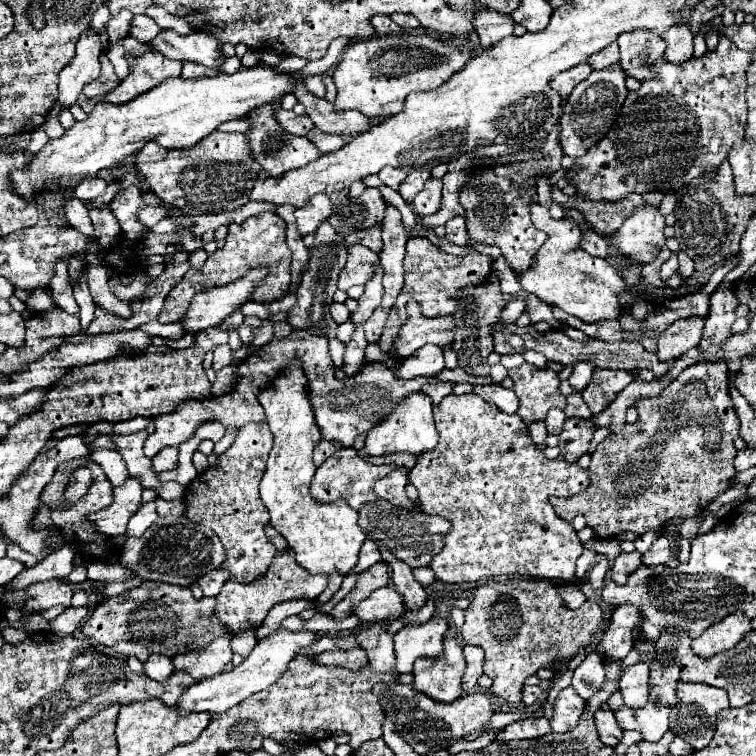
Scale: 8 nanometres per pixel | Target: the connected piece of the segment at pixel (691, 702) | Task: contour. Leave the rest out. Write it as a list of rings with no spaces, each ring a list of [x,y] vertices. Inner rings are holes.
[[[678,682],[678,704],[674,708],[674,714],[670,714],[670,730],[686,740],[694,750],[704,748],[712,736],[714,736],[714,724],[716,724],[716,714],[720,710],[726,710],[728,696],[722,688],[706,686],[706,684],[692,684],[692,682]]]

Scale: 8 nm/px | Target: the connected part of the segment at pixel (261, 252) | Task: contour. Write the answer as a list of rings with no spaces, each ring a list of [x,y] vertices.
[[[264,212],[264,214],[246,218],[242,224],[230,224],[224,248],[220,248],[212,256],[208,256],[206,264],[200,270],[188,270],[186,276],[168,292],[168,296],[164,300],[164,308],[158,314],[158,322],[162,322],[162,324],[178,322],[186,314],[192,298],[198,292],[204,292],[214,286],[226,286],[226,284],[238,280],[240,276],[244,276],[250,268],[258,268],[258,266],[270,268],[270,276],[258,286],[254,300],[262,302],[262,304],[280,300],[288,292],[288,286],[290,286],[290,256],[292,256],[292,252],[286,246],[286,222],[278,214]]]

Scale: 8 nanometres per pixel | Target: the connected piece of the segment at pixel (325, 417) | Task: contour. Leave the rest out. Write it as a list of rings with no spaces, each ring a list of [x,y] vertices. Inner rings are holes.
[[[292,330],[292,334],[288,338],[284,338],[284,340],[272,338],[258,352],[254,352],[242,364],[238,364],[238,382],[232,392],[218,396],[218,398],[188,400],[188,402],[177,406],[174,412],[154,418],[155,432],[144,440],[144,454],[148,458],[154,458],[158,450],[186,442],[196,432],[196,428],[208,420],[218,420],[224,426],[244,426],[248,422],[262,422],[264,410],[258,402],[258,392],[262,392],[266,388],[266,384],[270,384],[270,380],[296,356],[302,360],[304,374],[310,382],[308,398],[314,406],[314,414],[316,414],[316,422],[320,426],[322,438],[336,440],[344,446],[350,446],[360,432],[368,432],[380,420],[384,420],[392,412],[396,402],[404,400],[412,392],[418,392],[422,388],[422,384],[432,380],[432,378],[396,380],[394,372],[390,368],[386,368],[384,364],[366,364],[364,370],[358,372],[356,376],[352,376],[352,378],[346,376],[346,378],[338,380],[334,376],[334,364],[332,364],[330,352],[328,352],[326,336],[312,336],[306,330]]]

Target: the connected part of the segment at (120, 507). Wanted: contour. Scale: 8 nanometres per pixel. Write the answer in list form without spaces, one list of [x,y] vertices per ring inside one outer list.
[[[128,478],[122,486],[114,488],[112,506],[104,508],[98,514],[90,514],[90,522],[94,522],[94,528],[98,528],[98,532],[102,532],[102,536],[106,538],[124,534],[128,520],[142,506],[140,494],[142,490],[138,478]]]

